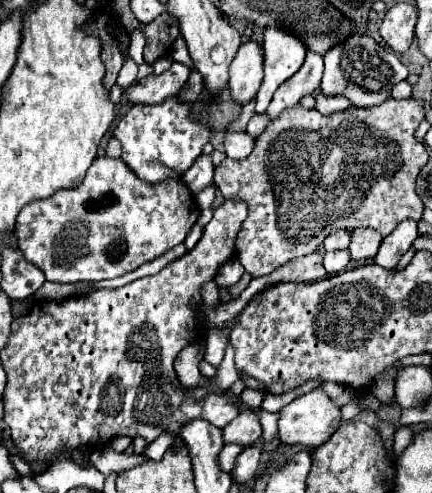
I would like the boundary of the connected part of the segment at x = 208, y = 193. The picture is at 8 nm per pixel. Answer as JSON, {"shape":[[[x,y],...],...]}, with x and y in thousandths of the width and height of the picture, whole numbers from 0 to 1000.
{"shape":[[[493,373],[479,385],[465,385],[461,394],[451,394],[451,406],[456,406],[456,414],[461,414],[465,426],[479,426],[488,418],[493,402],[498,402],[498,377]]]}

